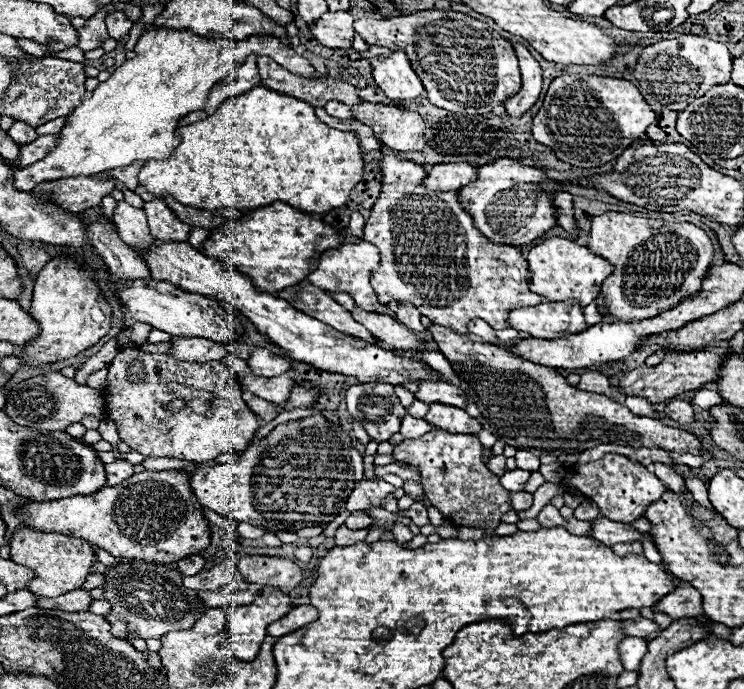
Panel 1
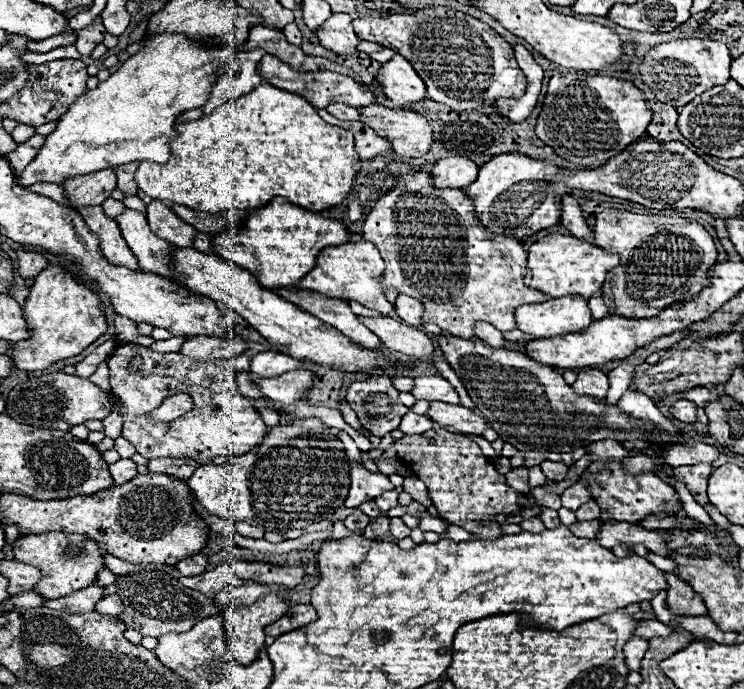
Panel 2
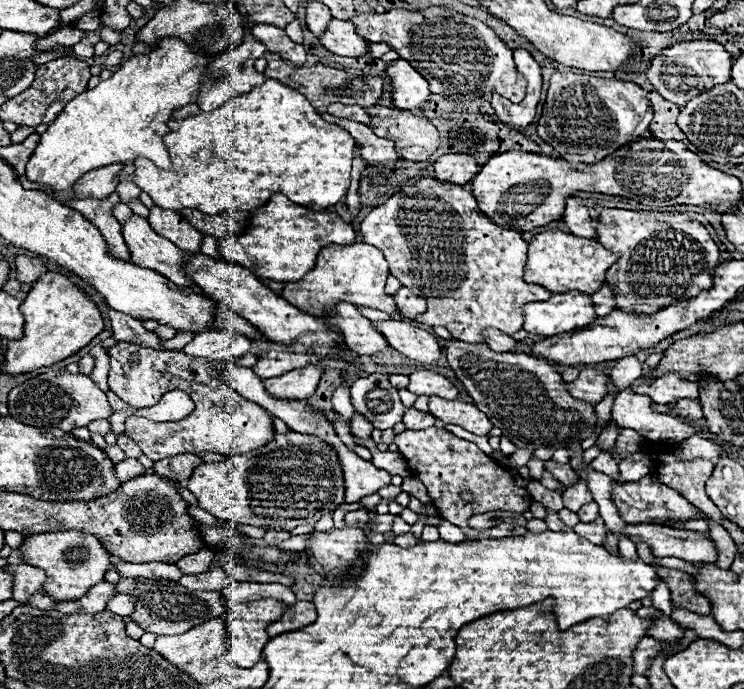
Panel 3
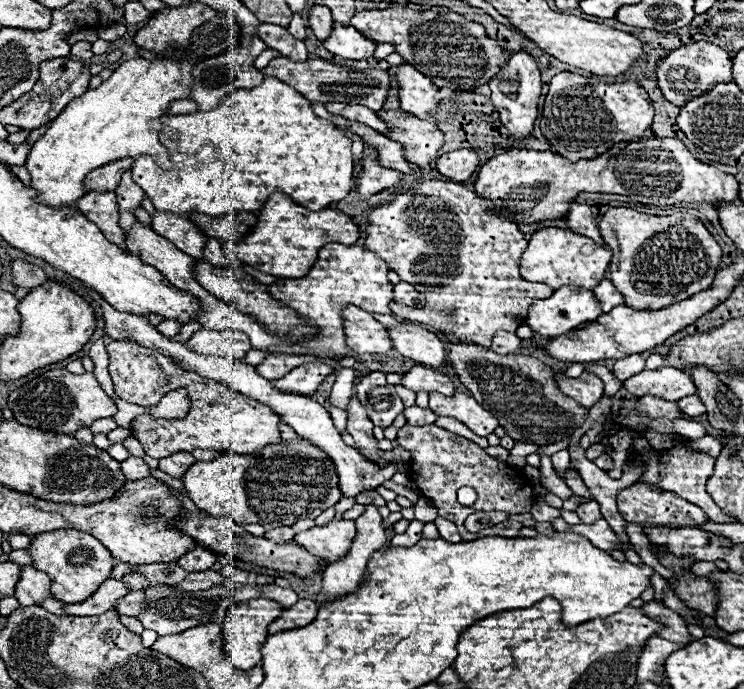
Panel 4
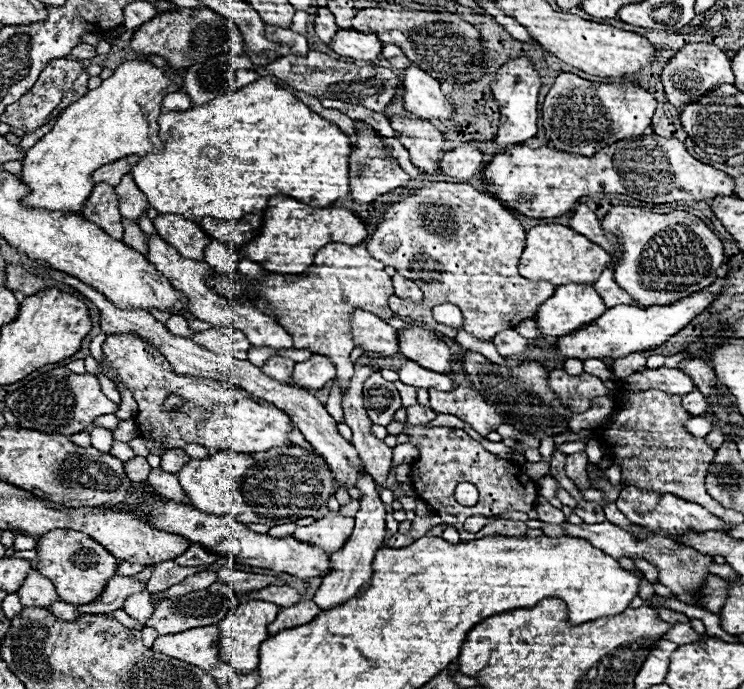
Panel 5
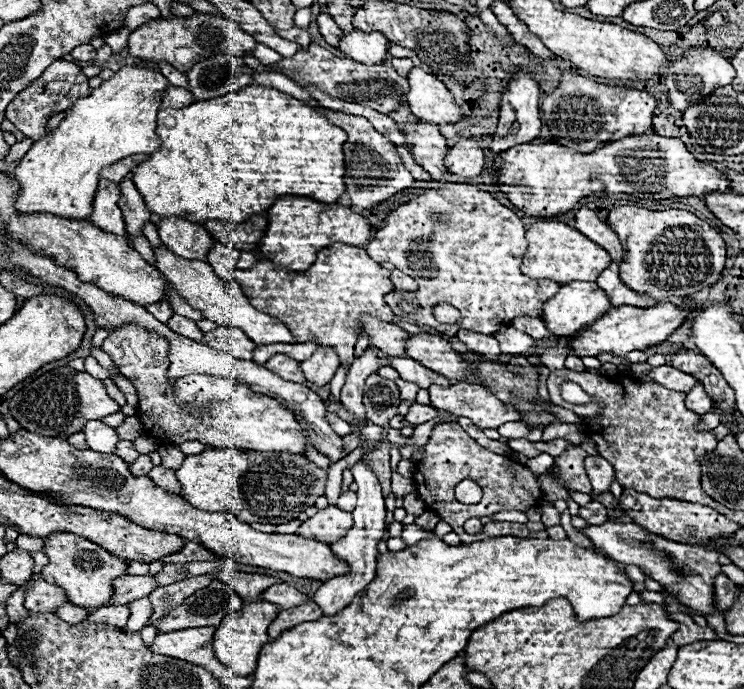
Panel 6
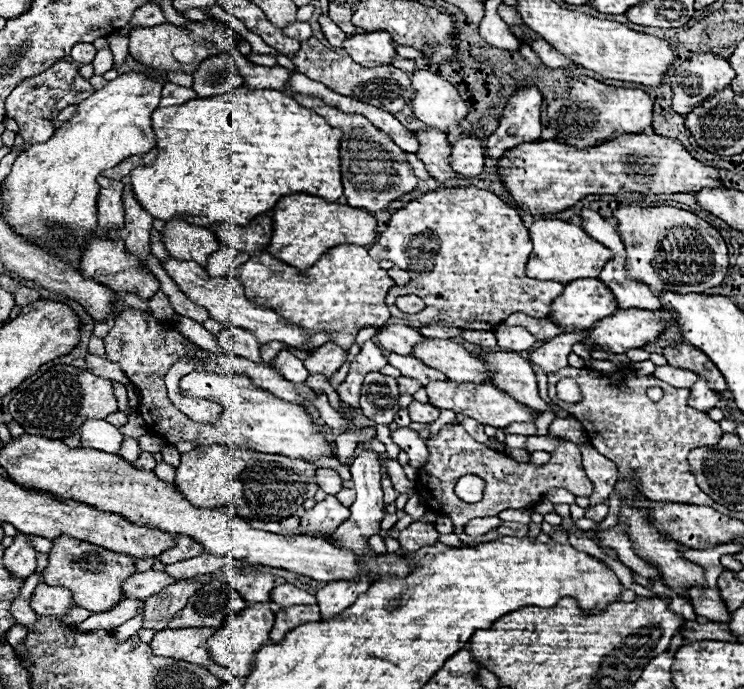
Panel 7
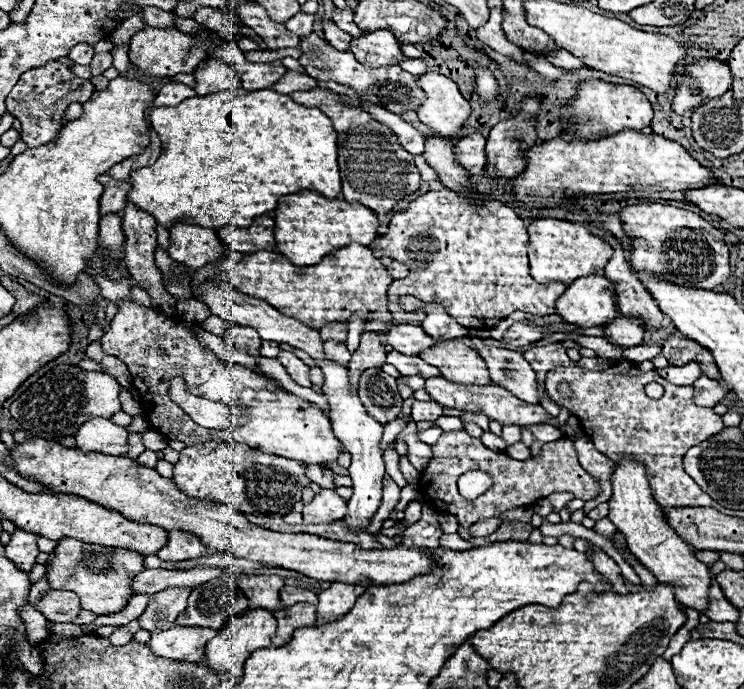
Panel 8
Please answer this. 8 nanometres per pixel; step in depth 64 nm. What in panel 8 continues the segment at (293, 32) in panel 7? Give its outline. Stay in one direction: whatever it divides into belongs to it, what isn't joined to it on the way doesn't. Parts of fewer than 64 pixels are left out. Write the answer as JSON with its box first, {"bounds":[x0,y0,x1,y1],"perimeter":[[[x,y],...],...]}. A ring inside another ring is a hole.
{"bounds":[286,12,314,36],"perimeter":[[[304,12],[294,14],[286,22],[288,30],[292,30],[294,34],[300,34],[300,36],[308,36],[312,32],[312,24],[314,24],[314,14],[304,14]]]}

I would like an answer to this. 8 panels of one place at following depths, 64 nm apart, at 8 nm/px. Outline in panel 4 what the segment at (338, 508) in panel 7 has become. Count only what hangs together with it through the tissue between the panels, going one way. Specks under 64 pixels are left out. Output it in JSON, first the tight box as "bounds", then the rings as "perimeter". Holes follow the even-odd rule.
{"bounds":[294,520,356,562],"perimeter":[[[330,520],[326,526],[314,526],[310,530],[298,532],[294,540],[304,546],[306,550],[312,550],[312,554],[324,558],[324,562],[332,562],[348,550],[352,544],[352,538],[356,534],[352,520]]]}

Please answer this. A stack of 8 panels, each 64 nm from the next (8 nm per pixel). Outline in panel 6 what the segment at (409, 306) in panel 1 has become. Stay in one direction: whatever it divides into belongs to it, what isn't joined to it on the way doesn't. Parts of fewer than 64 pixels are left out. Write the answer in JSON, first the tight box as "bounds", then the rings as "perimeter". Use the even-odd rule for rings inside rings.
{"bounds":[392,270,418,292],"perimeter":[[[392,270],[392,282],[394,282],[396,290],[408,290],[410,292],[410,290],[418,288],[416,280],[410,278],[410,276],[404,276],[400,270]]]}

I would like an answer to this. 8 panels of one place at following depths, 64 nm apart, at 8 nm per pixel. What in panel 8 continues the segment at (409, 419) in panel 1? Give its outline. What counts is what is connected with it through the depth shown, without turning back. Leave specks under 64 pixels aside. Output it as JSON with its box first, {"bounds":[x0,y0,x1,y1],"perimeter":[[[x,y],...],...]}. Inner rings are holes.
{"bounds":[412,400,443,422],"perimeter":[[[416,400],[412,404],[412,420],[414,422],[422,422],[422,420],[428,420],[428,422],[434,422],[438,416],[443,415],[443,407],[436,402],[422,402],[422,400]]]}

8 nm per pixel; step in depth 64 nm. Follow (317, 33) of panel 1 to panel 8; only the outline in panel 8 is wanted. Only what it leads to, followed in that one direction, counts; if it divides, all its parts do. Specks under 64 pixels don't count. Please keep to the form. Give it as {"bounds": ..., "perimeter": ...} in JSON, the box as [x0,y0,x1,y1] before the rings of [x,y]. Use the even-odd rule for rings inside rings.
{"bounds":[350,30,404,68],"perimeter":[[[376,30],[360,38],[354,38],[350,52],[356,56],[358,62],[362,62],[368,68],[396,66],[404,60],[400,42],[388,30]]]}

